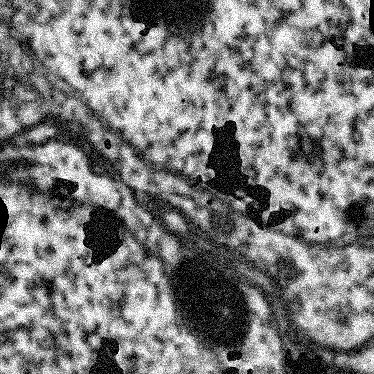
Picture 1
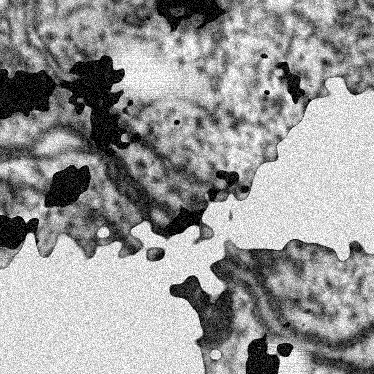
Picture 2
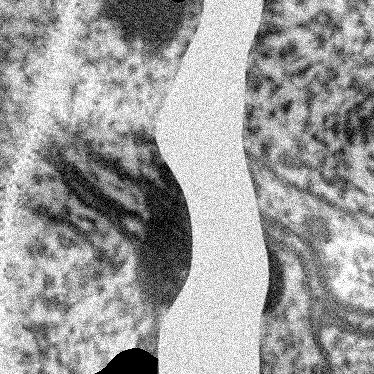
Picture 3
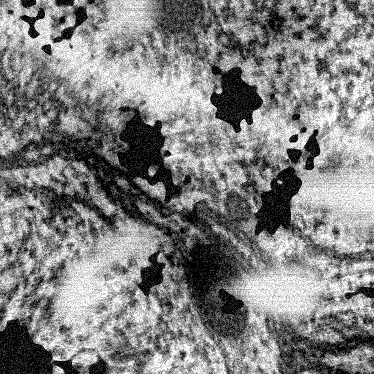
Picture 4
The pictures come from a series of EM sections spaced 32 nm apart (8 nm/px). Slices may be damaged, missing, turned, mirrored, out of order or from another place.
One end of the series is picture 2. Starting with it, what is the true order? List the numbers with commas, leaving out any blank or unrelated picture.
2, 3, 1, 4

